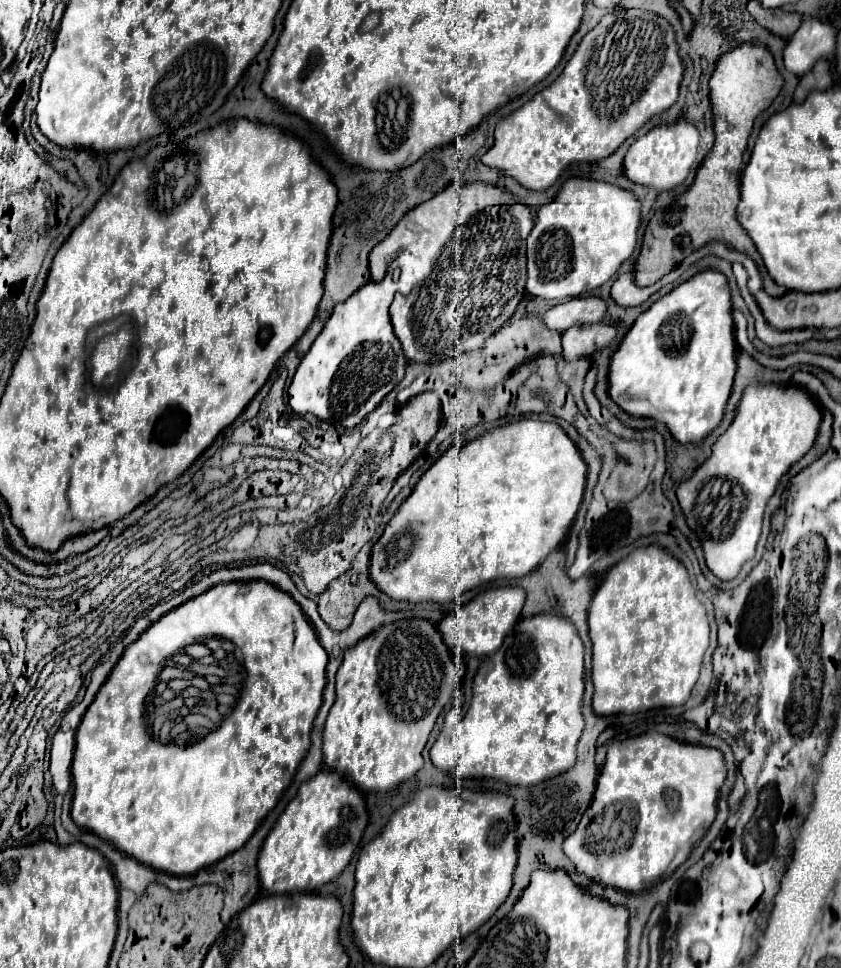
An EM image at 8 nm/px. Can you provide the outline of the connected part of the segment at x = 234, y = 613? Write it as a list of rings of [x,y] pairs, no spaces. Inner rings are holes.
[[[262,580],[254,582],[228,582],[218,584],[200,594],[198,598],[192,598],[190,602],[184,602],[182,606],[170,610],[170,614],[164,614],[154,626],[150,626],[136,642],[132,642],[118,664],[112,668],[108,680],[98,690],[90,710],[86,710],[82,718],[82,726],[78,726],[78,738],[76,738],[76,750],[74,750],[74,762],[72,762],[72,782],[74,782],[74,800],[72,800],[72,818],[76,826],[92,830],[100,838],[112,842],[118,850],[124,854],[130,854],[138,862],[162,870],[166,874],[174,876],[192,876],[198,870],[220,862],[224,856],[236,852],[244,846],[244,842],[254,834],[258,824],[264,820],[264,816],[276,806],[280,794],[288,788],[292,782],[302,758],[308,752],[310,746],[310,730],[312,722],[318,714],[318,708],[322,704],[322,690],[326,686],[326,650],[322,650],[322,644],[318,642],[314,628],[302,614],[300,606],[286,594],[284,590],[278,590],[278,586]],[[190,644],[204,644],[208,648],[206,656],[206,674],[210,674],[210,708],[208,714],[200,714],[198,710],[190,710],[188,706],[174,712],[174,714],[148,714],[146,712],[146,696],[156,684],[158,674],[166,666],[166,660],[178,652],[184,646]]]

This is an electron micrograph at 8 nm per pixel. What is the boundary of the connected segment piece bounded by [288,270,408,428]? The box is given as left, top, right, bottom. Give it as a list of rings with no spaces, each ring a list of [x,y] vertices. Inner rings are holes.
[[[390,270],[382,282],[368,282],[360,290],[356,290],[346,302],[340,302],[334,306],[332,316],[324,324],[322,332],[302,358],[296,376],[288,388],[288,402],[296,414],[314,414],[320,420],[332,424],[332,426],[342,426],[342,428],[354,428],[358,426],[366,414],[370,414],[382,398],[394,390],[394,386],[404,378],[404,368],[406,368],[406,356],[402,352],[402,346],[398,338],[392,332],[388,308],[394,300],[396,294],[396,280],[394,272]]]

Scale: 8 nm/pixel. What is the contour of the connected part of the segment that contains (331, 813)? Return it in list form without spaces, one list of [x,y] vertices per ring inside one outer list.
[[[318,772],[290,800],[258,854],[258,878],[270,894],[310,892],[334,880],[350,862],[368,824],[362,794],[338,772]]]

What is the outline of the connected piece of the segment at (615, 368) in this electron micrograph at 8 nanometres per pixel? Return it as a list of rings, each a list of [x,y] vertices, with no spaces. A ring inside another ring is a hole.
[[[698,272],[642,312],[610,358],[608,394],[634,418],[664,422],[680,444],[702,442],[722,420],[736,374],[736,340],[728,280],[722,272]]]

